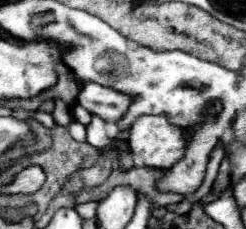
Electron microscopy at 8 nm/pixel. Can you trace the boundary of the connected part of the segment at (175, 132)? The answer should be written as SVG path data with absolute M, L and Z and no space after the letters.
M139 117L133 123L131 135L129 135L131 151L143 165L149 165L149 167L171 167L183 155L185 141L187 141L185 131L177 129L175 125L169 125L165 117Z

